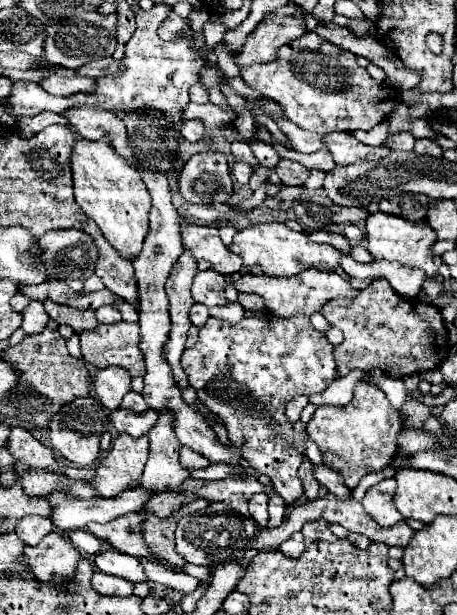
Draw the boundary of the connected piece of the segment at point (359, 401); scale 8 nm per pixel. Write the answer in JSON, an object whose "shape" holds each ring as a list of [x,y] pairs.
{"shape":[[[358,382],[350,404],[318,406],[306,430],[322,450],[324,464],[340,472],[344,484],[354,490],[366,474],[380,472],[392,464],[394,456],[398,454],[398,434],[402,432],[402,420],[398,410],[392,408],[386,394],[378,386],[370,382]]]}

